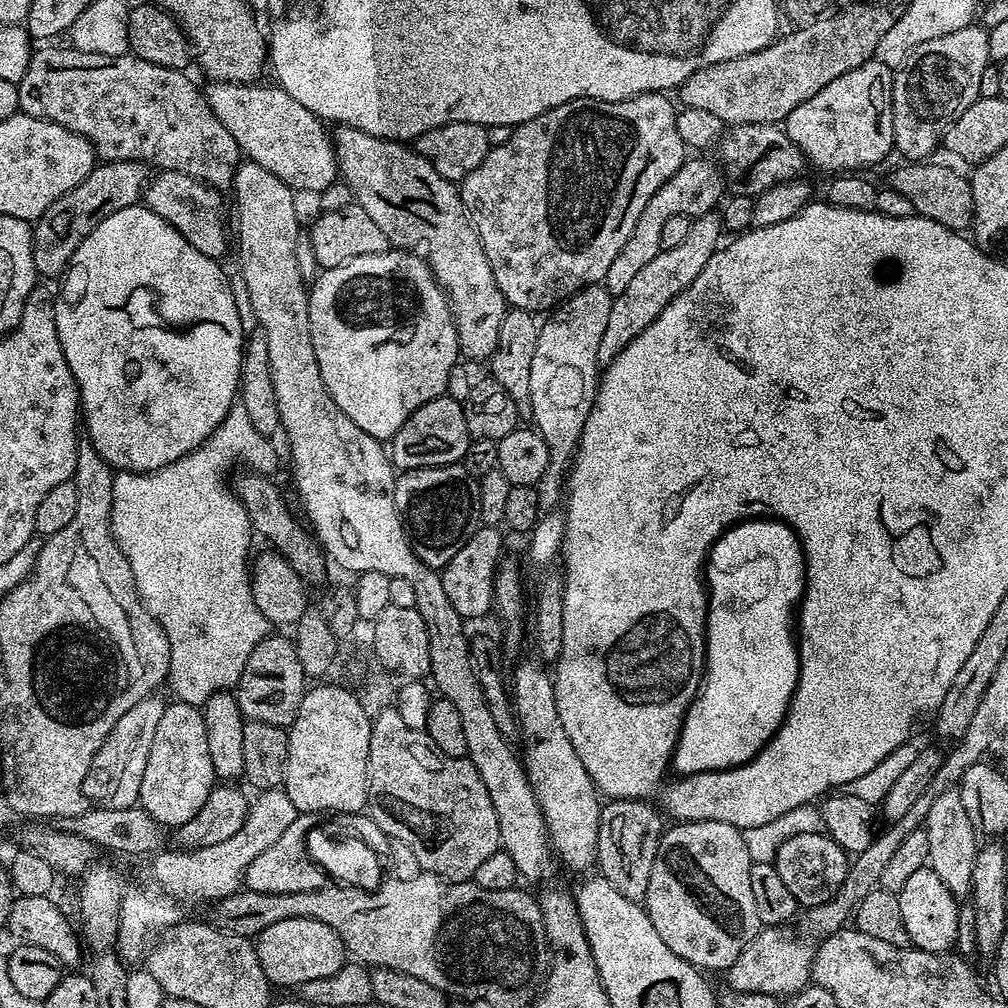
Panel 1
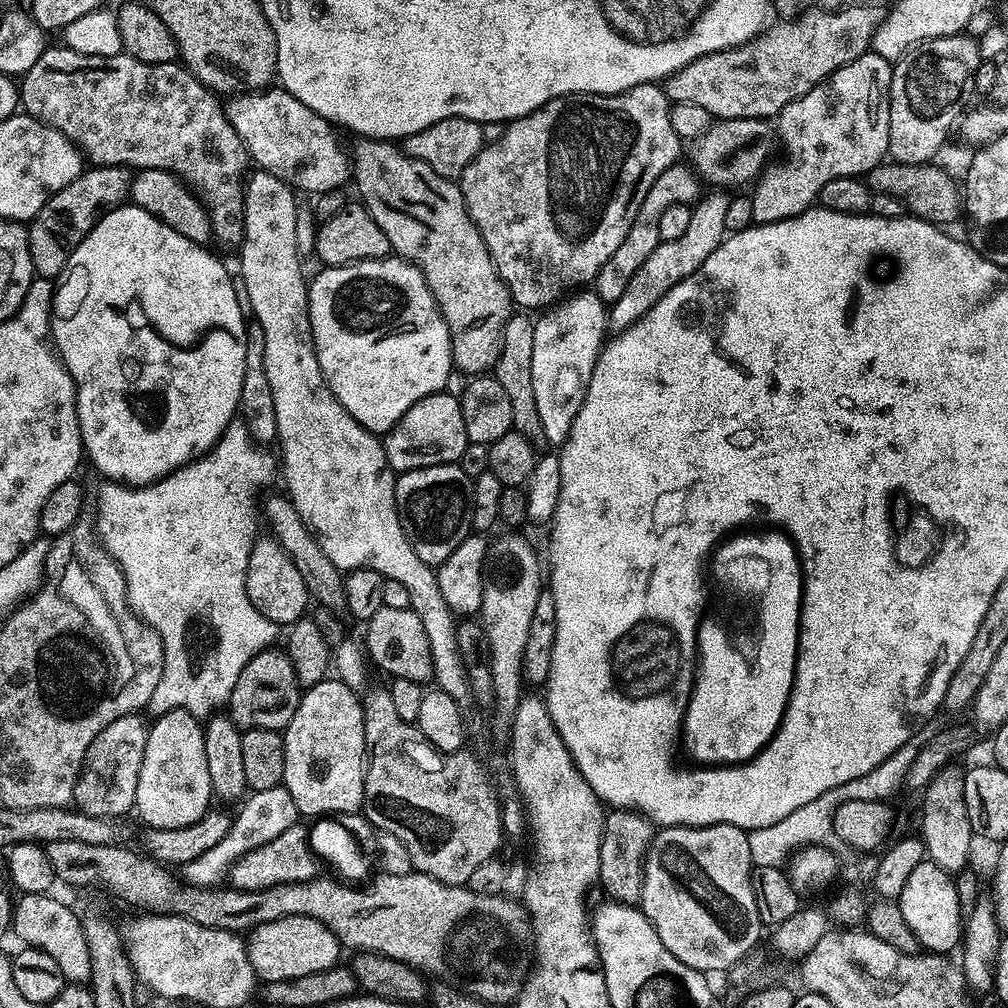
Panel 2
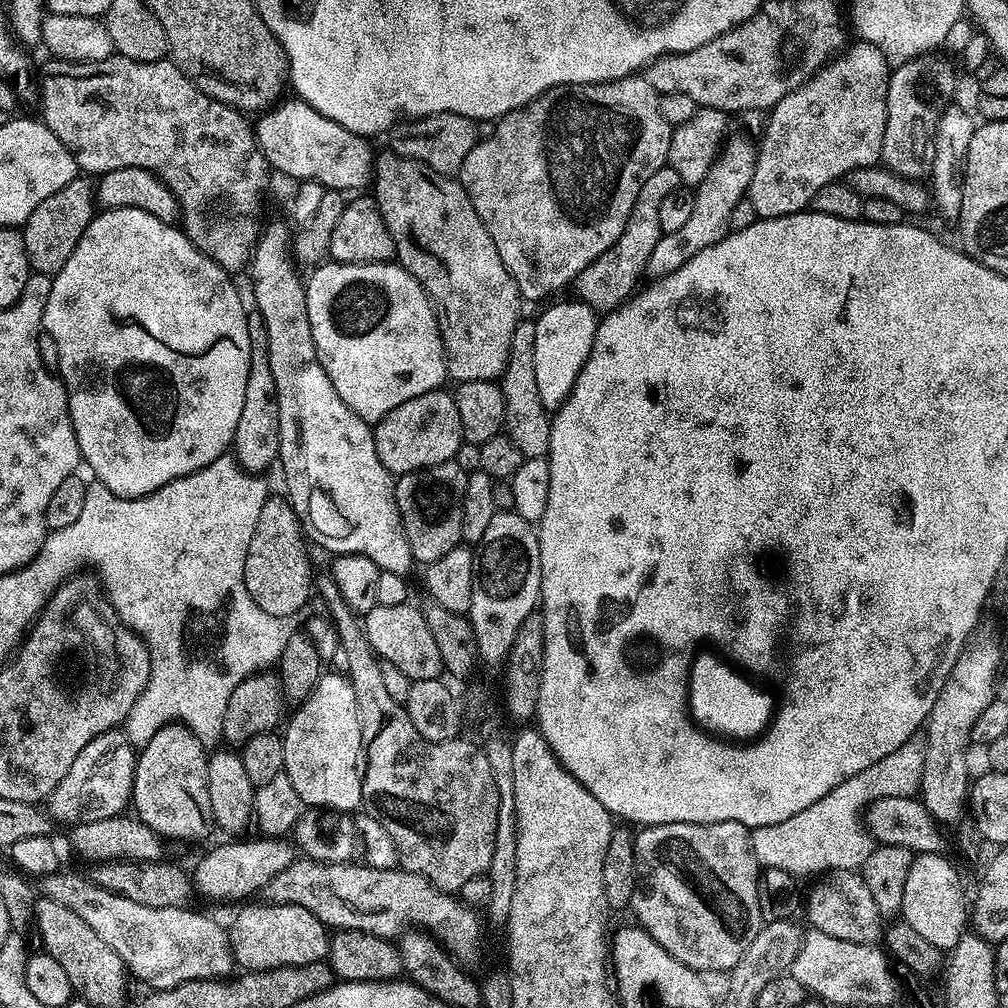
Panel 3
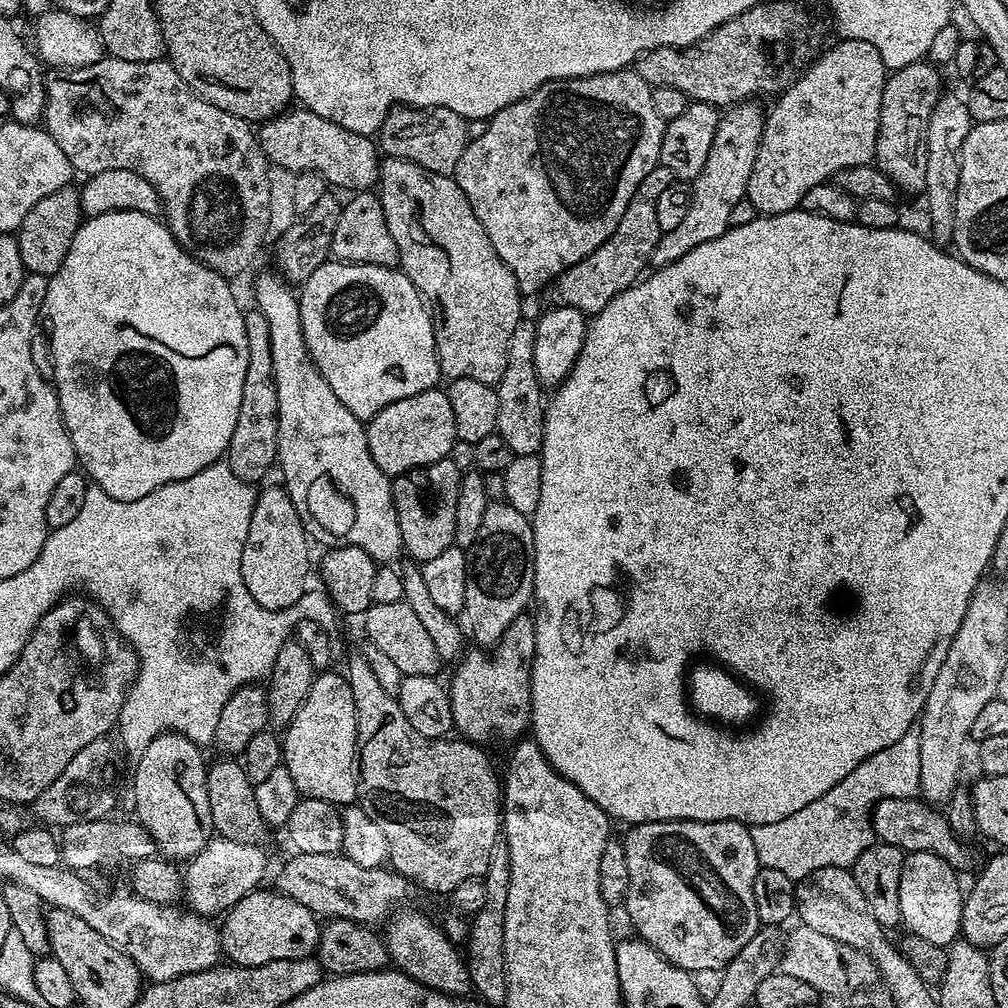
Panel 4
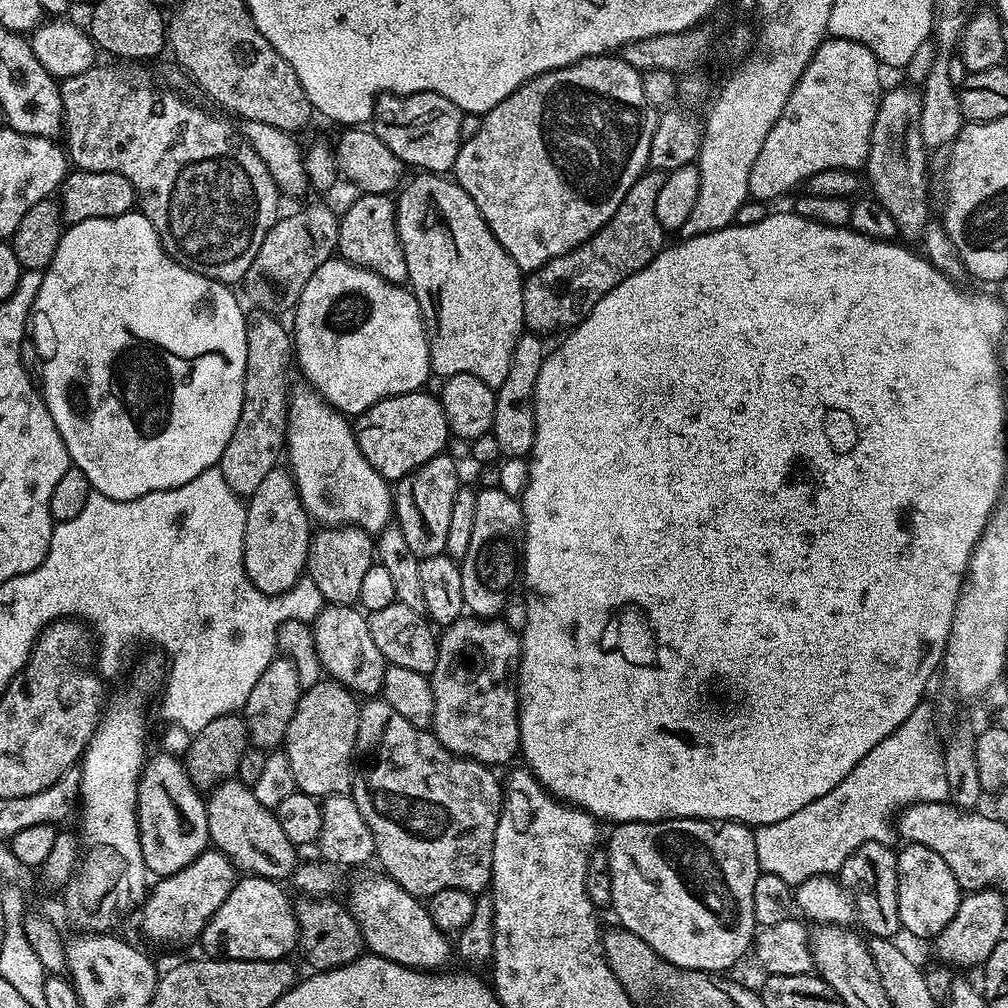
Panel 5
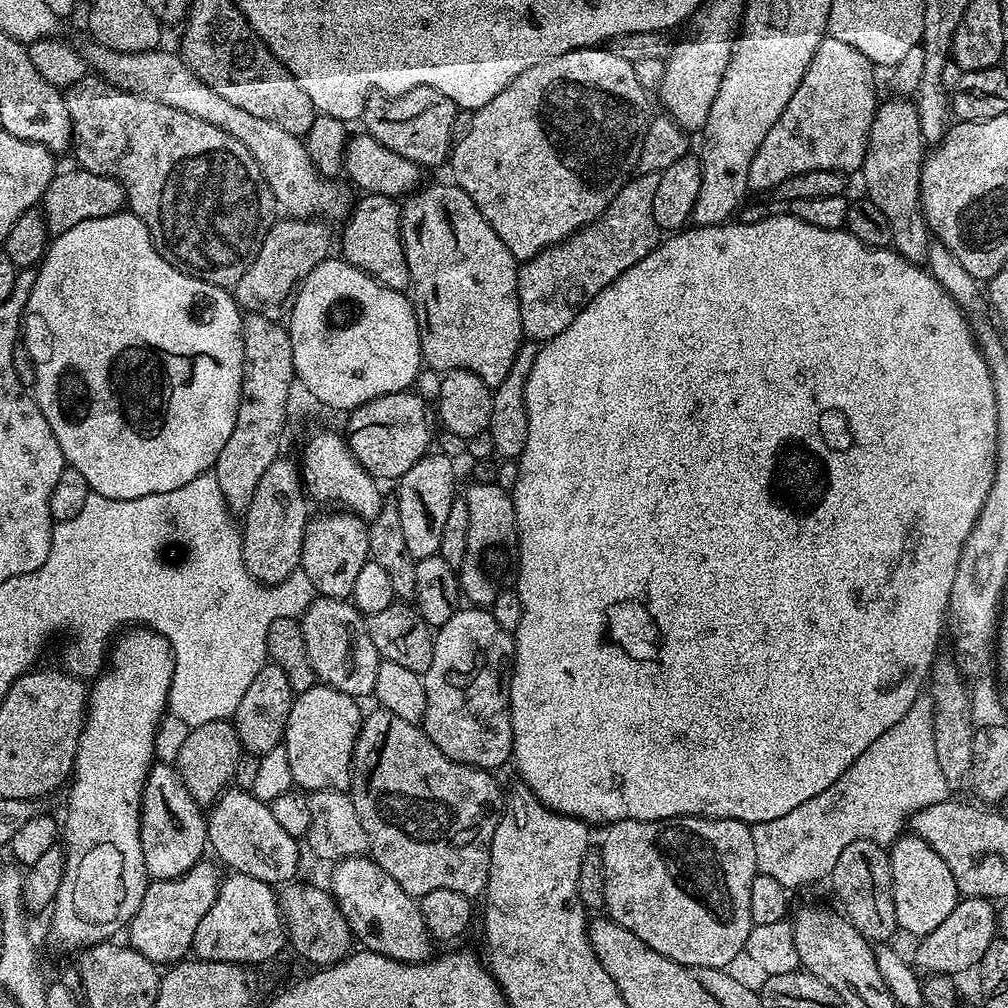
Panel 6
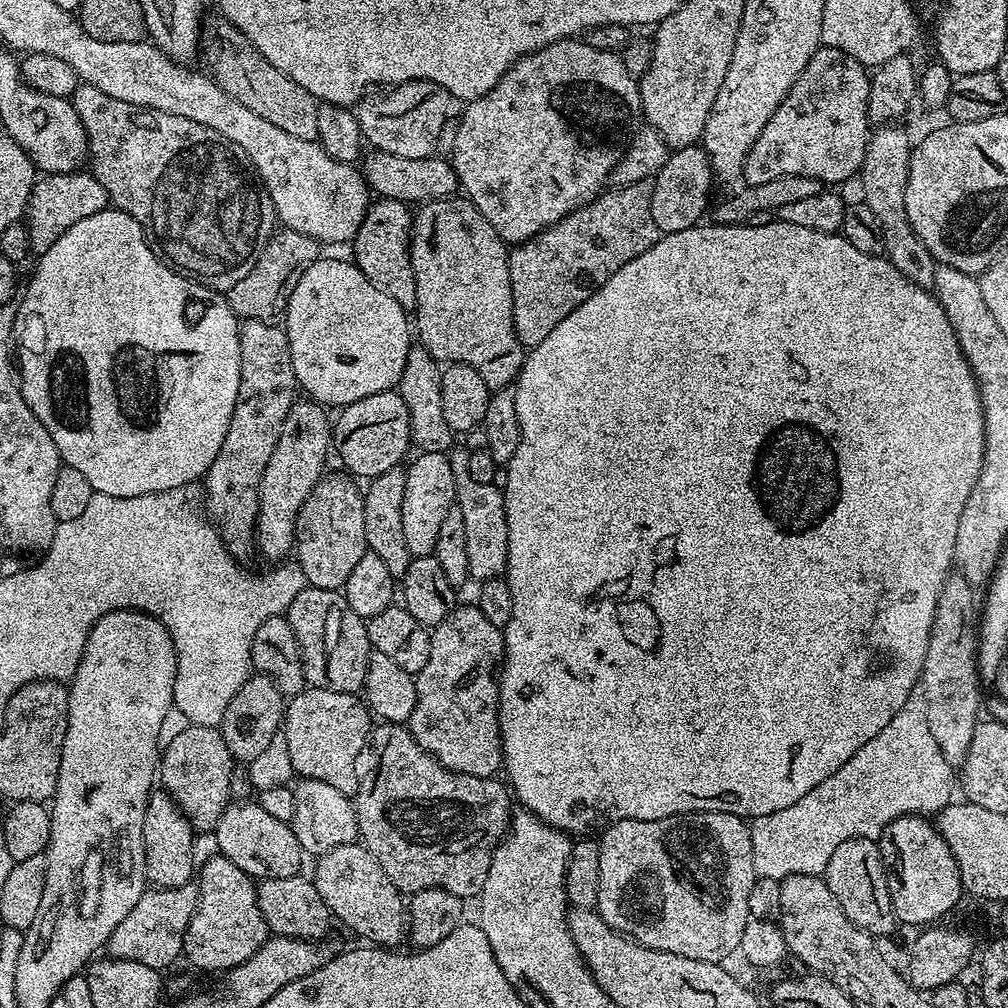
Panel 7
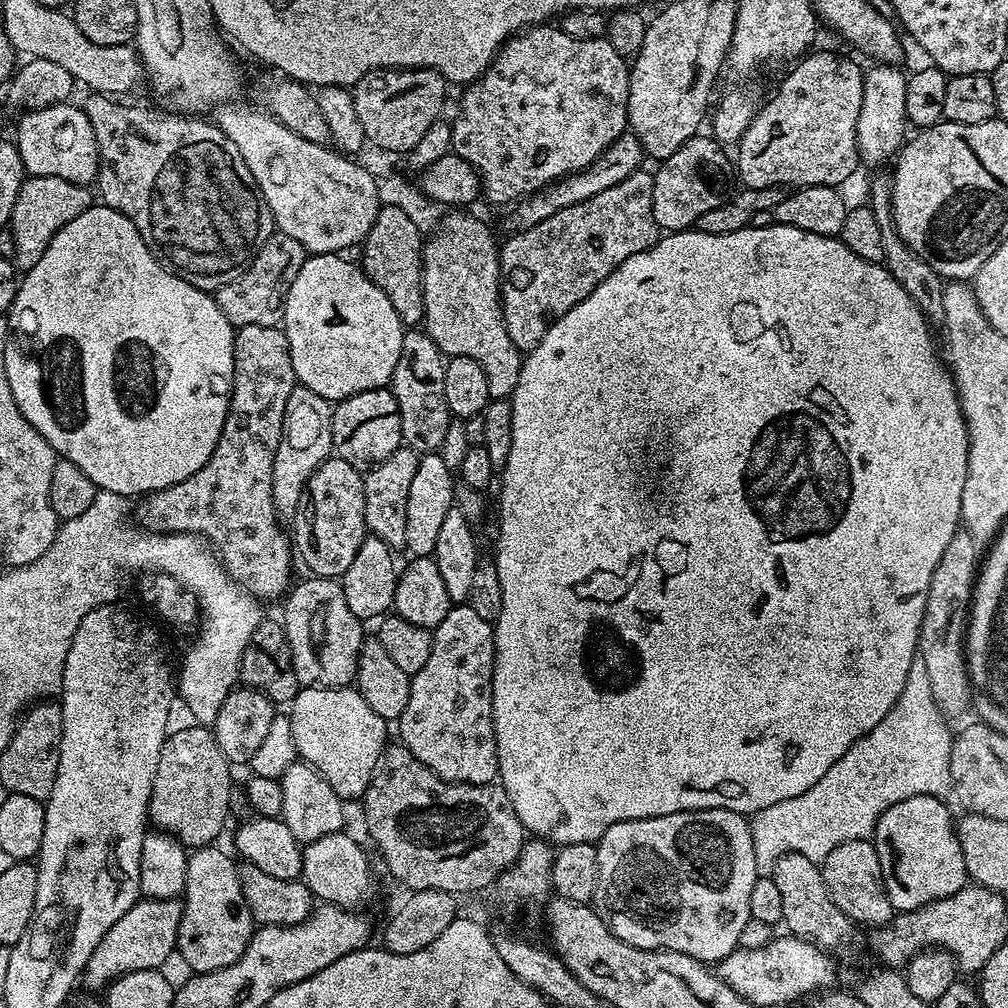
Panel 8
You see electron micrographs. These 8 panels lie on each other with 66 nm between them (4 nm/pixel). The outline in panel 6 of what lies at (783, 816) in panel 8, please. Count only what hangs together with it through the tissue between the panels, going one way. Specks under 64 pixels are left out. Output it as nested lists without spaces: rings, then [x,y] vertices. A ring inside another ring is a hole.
[[[929,704],[910,706],[902,722],[894,722],[882,738],[874,738],[862,754],[822,794],[794,806],[790,814],[751,825],[754,858],[759,875],[775,878],[789,890],[831,877],[838,854],[850,842],[873,840],[888,846],[901,835],[906,821],[918,810],[949,799],[950,789],[934,748]]]

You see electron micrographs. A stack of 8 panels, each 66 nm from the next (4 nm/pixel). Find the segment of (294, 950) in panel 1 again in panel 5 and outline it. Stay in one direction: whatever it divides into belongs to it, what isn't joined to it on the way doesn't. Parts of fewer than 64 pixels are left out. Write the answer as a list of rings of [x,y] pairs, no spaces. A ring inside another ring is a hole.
[[[245,875],[237,881],[234,890],[218,906],[218,910],[208,920],[208,925],[200,933],[199,943],[204,943],[204,948],[209,957],[223,958],[225,960],[282,960],[291,957],[292,951],[297,951],[300,942],[300,923],[296,920],[294,900],[280,889],[281,885],[264,876]]]

